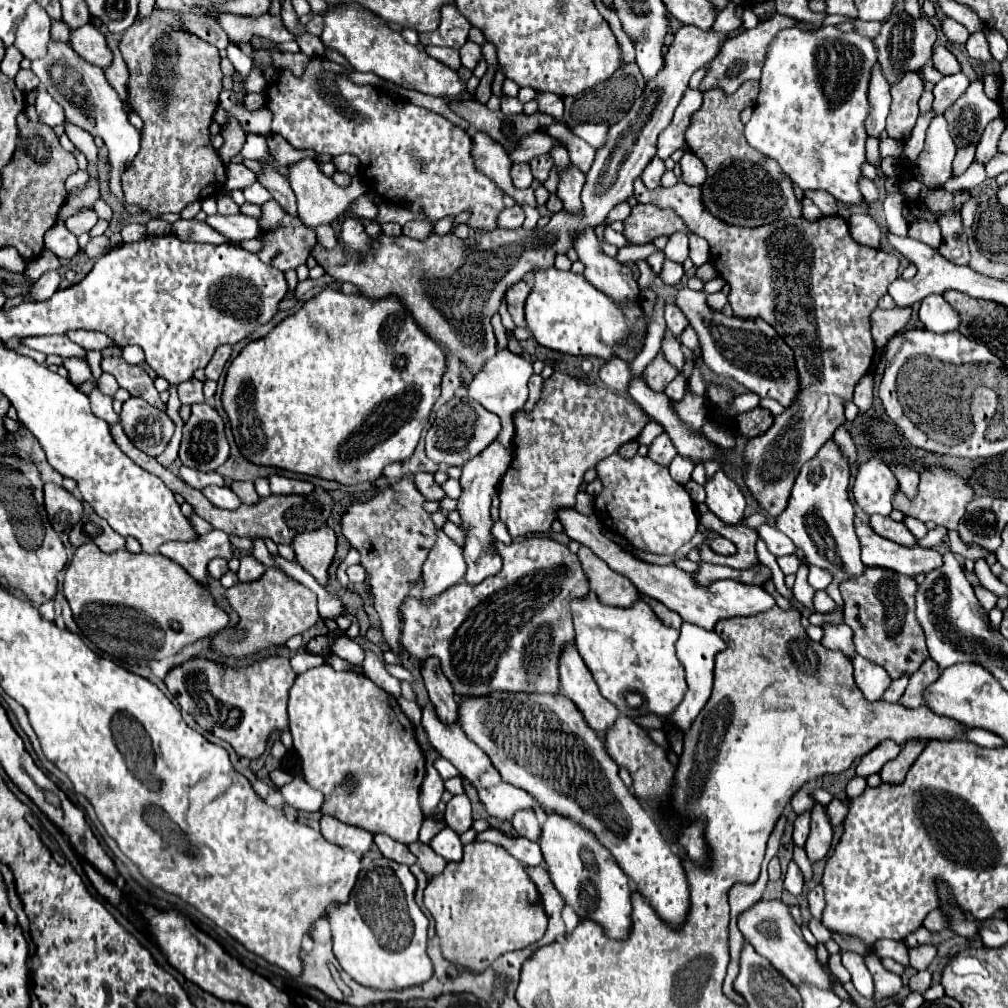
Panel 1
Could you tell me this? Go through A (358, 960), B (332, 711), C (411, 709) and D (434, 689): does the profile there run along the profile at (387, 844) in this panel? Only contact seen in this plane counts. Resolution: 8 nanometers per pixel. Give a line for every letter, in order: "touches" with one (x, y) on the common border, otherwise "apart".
A: touches (394, 860)
B: touches (391, 838)
C: apart
D: apart

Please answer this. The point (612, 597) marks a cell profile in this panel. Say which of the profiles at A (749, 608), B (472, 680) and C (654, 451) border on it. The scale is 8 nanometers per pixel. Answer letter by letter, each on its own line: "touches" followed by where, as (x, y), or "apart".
A: touches (611, 567)
B: touches (583, 571)
C: apart

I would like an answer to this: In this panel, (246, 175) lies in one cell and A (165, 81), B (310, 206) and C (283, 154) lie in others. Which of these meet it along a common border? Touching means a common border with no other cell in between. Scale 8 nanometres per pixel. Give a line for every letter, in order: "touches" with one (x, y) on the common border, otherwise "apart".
A: touches (225, 177)
B: apart
C: apart

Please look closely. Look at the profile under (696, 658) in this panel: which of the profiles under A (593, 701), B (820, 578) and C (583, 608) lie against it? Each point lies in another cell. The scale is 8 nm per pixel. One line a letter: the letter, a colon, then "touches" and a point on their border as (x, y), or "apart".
A: apart
B: apart
C: touches (684, 674)

